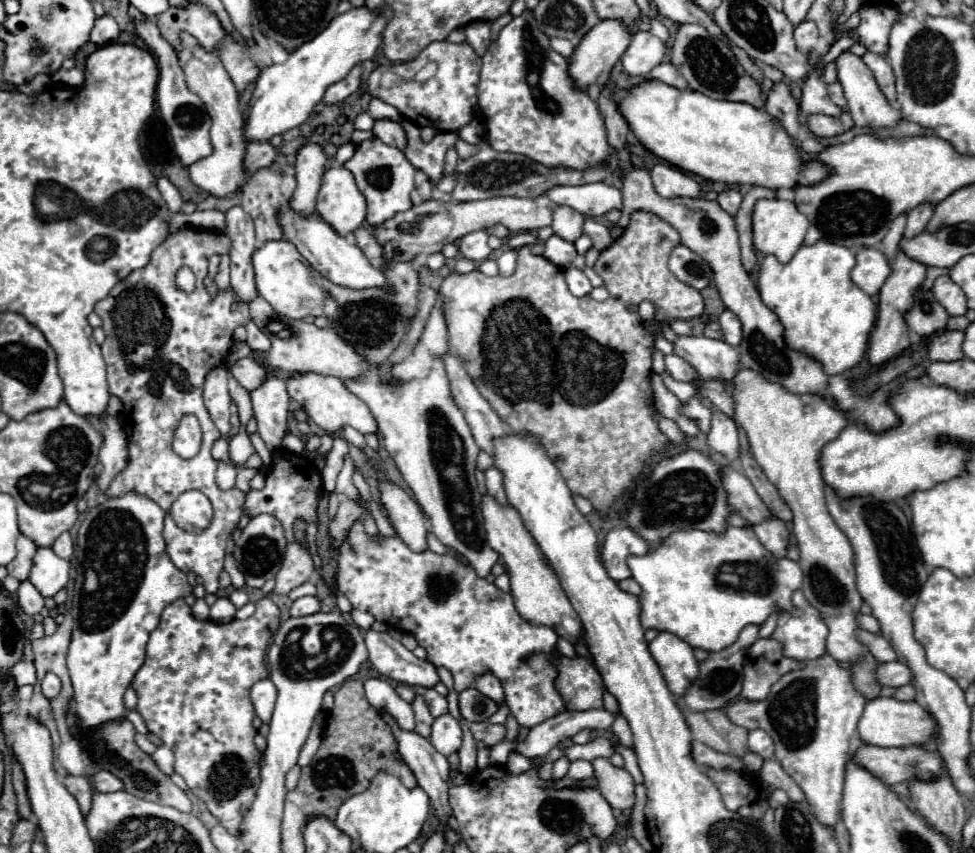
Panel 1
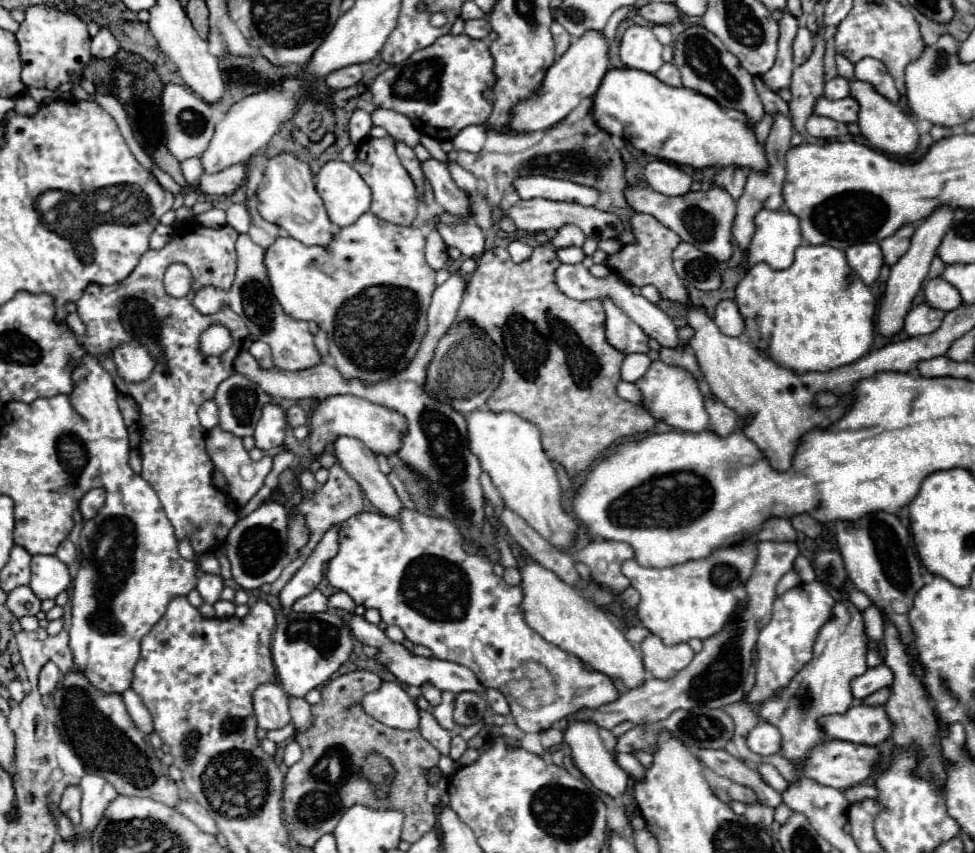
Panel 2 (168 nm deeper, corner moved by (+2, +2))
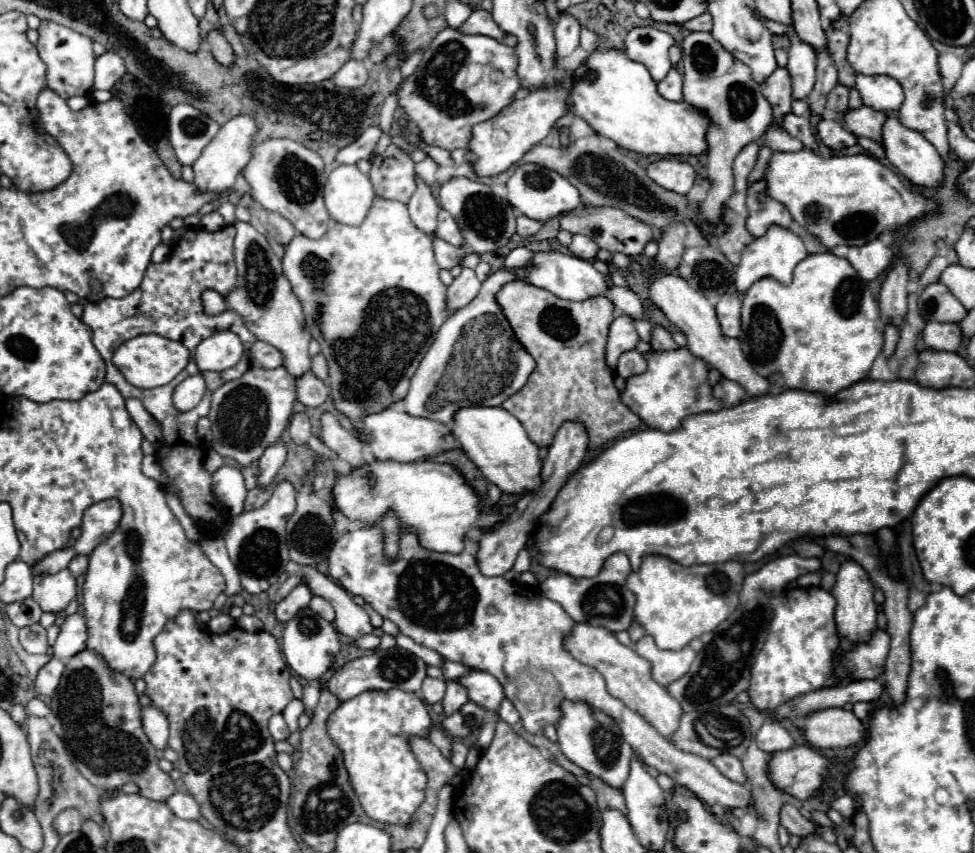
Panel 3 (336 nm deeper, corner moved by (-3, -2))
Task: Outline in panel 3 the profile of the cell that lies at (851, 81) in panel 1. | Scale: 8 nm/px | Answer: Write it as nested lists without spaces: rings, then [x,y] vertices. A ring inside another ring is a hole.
[[[888,114],[882,126],[882,146],[884,146],[886,158],[890,160],[890,164],[900,174],[904,174],[912,184],[916,186],[938,186],[940,184],[944,160],[940,158],[938,150],[922,134],[916,134],[916,130],[908,130],[894,114]]]

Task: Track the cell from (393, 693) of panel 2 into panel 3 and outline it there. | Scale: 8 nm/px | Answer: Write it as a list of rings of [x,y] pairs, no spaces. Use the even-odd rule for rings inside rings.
[[[430,726],[430,732],[428,732],[428,740],[430,742],[434,742],[440,750],[442,750],[442,754],[448,758],[450,756],[450,744],[452,744],[452,740],[438,728],[438,726]]]

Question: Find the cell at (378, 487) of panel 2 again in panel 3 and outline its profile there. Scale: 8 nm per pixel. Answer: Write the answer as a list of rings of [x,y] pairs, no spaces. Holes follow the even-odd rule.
[[[332,414],[322,416],[322,442],[334,450],[340,460],[348,462],[350,470],[364,468],[368,464],[364,460],[364,444],[360,438],[354,432],[344,430]]]

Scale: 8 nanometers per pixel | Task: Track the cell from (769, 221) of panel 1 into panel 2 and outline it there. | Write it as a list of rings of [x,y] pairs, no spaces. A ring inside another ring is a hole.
[[[761,210],[755,216],[755,236],[747,248],[747,264],[769,264],[773,270],[785,270],[793,264],[795,248],[801,244],[799,220],[785,210]]]

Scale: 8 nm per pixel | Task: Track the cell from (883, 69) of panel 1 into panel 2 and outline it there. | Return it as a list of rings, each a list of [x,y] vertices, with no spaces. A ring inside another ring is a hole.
[[[863,58],[861,62],[855,64],[855,80],[871,84],[881,96],[885,96],[893,104],[899,102],[899,92],[895,88],[893,78],[887,72],[887,68],[883,66],[883,62],[873,60],[873,58]]]

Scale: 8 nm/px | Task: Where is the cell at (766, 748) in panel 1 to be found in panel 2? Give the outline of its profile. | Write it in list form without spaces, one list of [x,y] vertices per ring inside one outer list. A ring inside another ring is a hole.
[[[759,722],[747,736],[747,746],[761,756],[777,754],[781,750],[781,734],[769,722]]]

